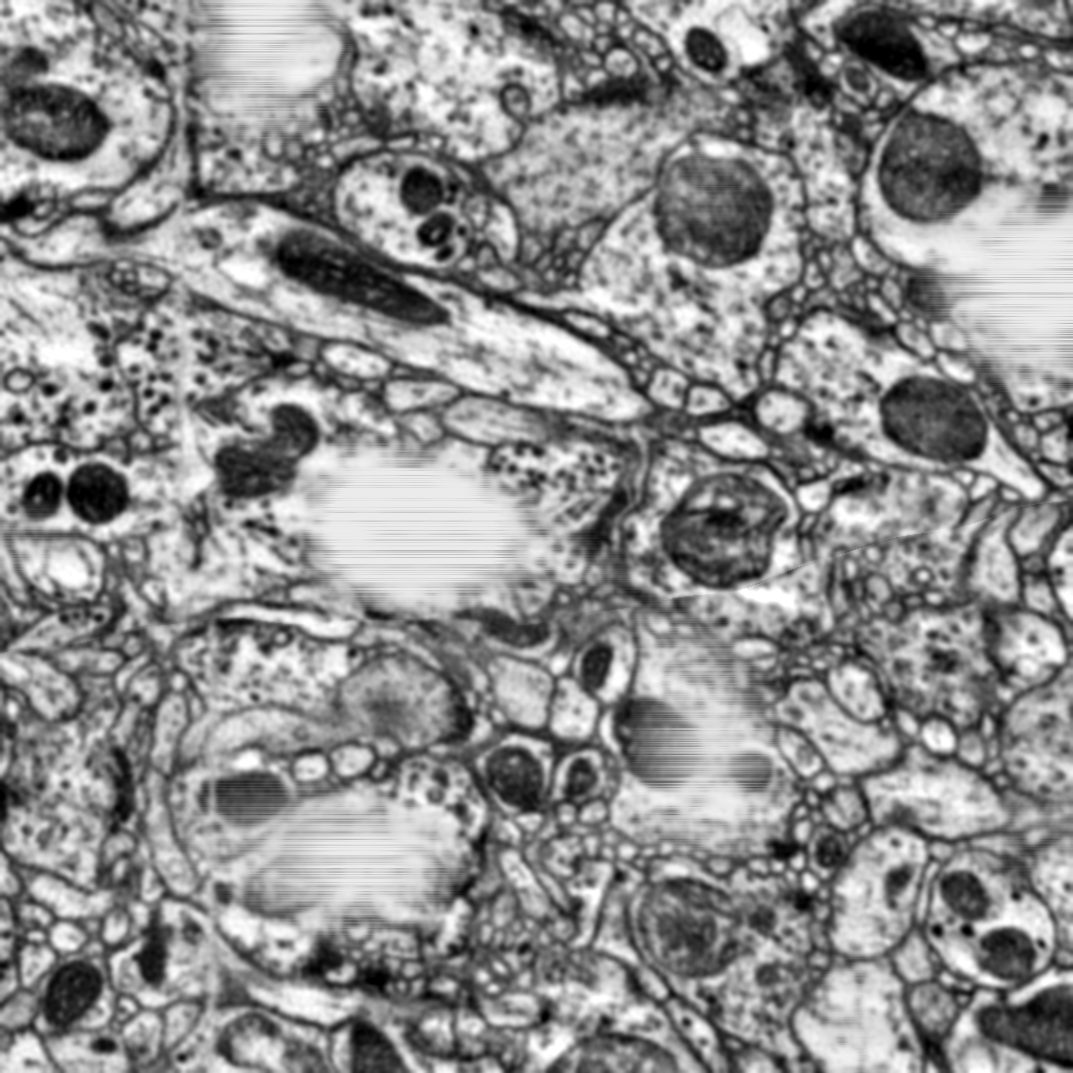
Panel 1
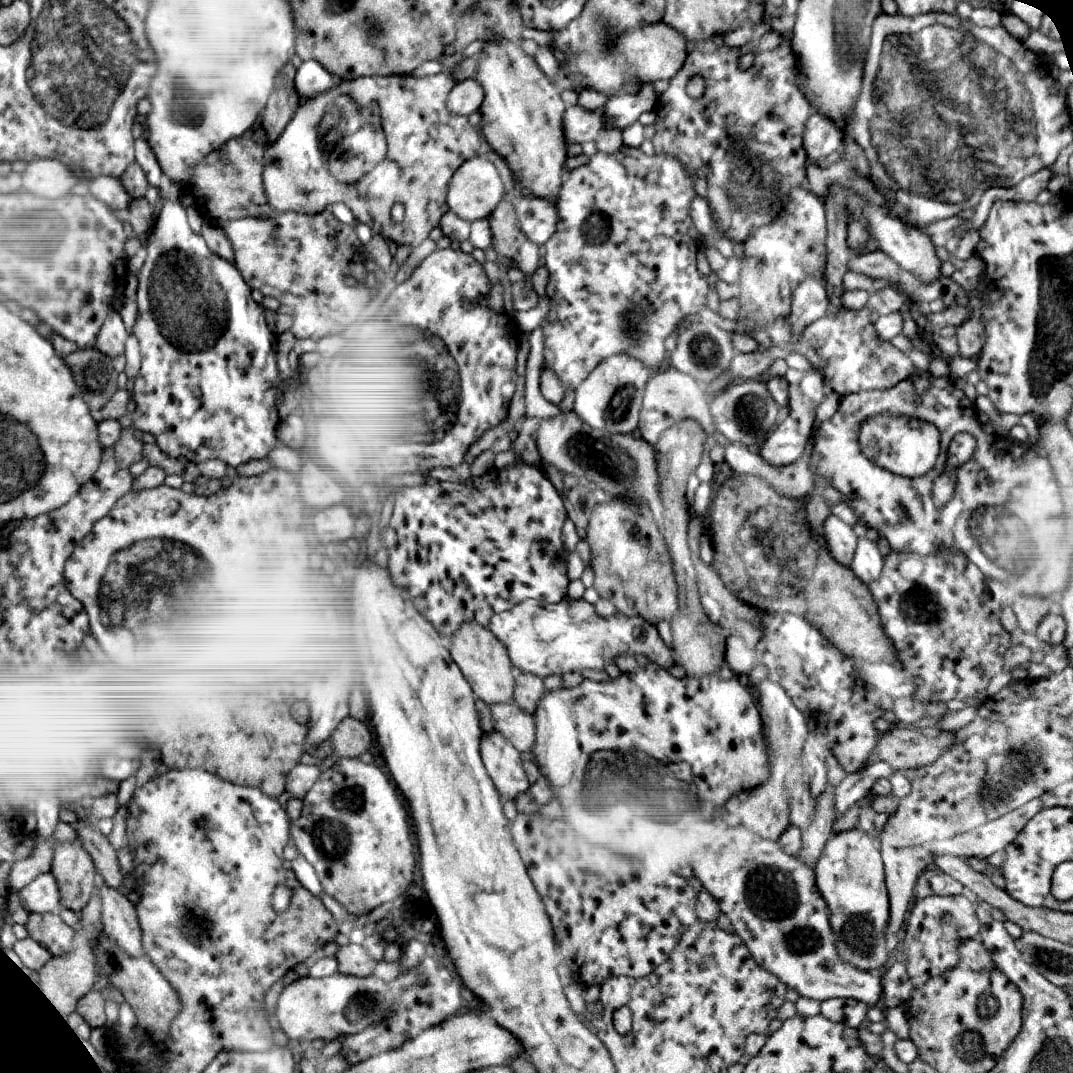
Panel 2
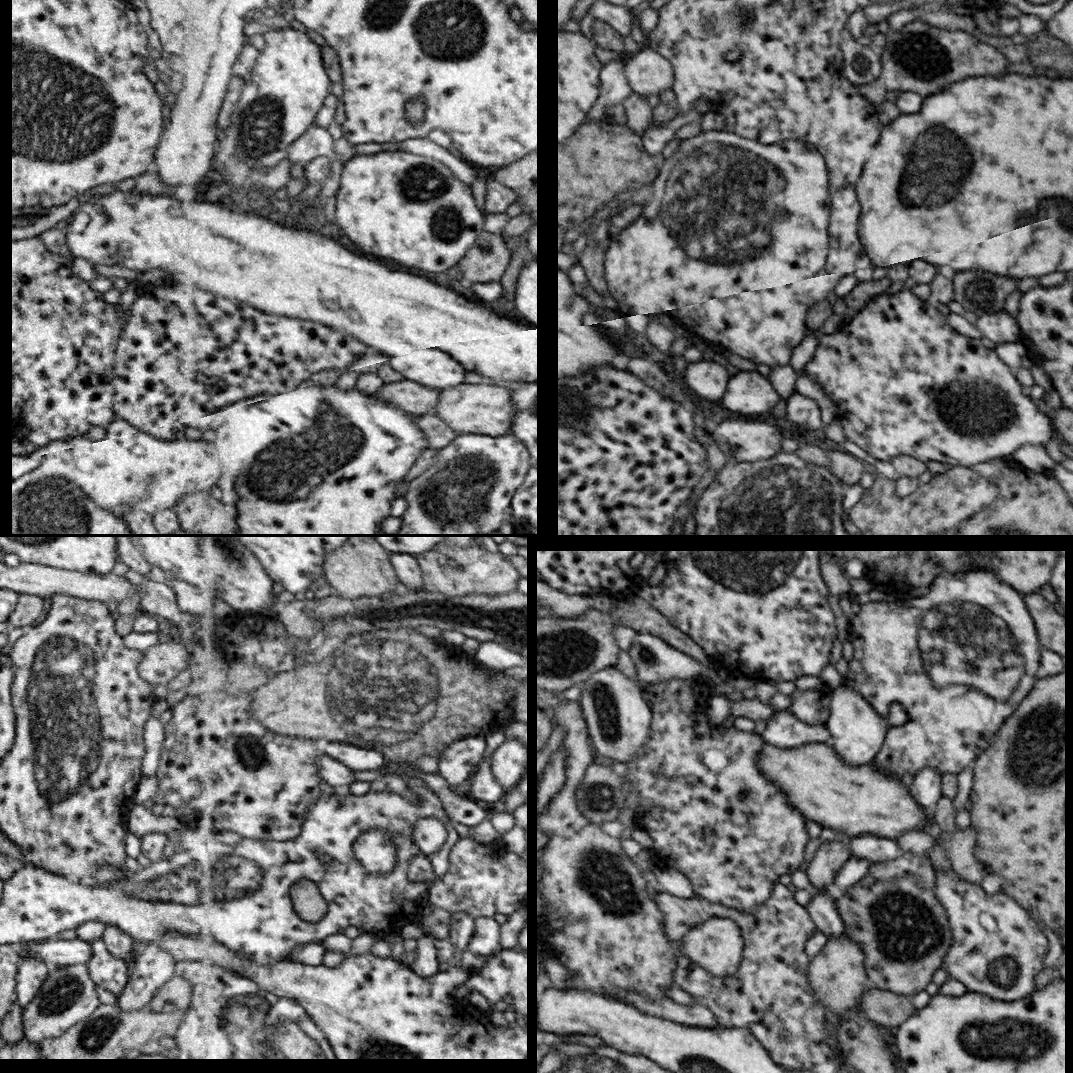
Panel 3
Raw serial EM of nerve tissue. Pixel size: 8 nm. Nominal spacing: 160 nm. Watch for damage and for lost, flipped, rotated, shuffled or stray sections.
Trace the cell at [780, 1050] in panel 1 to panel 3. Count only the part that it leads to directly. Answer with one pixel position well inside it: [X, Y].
[771, 994]

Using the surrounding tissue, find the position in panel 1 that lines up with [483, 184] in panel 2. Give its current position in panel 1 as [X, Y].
[859, 716]

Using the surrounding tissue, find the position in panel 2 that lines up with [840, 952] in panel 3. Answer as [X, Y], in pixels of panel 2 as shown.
[666, 54]

